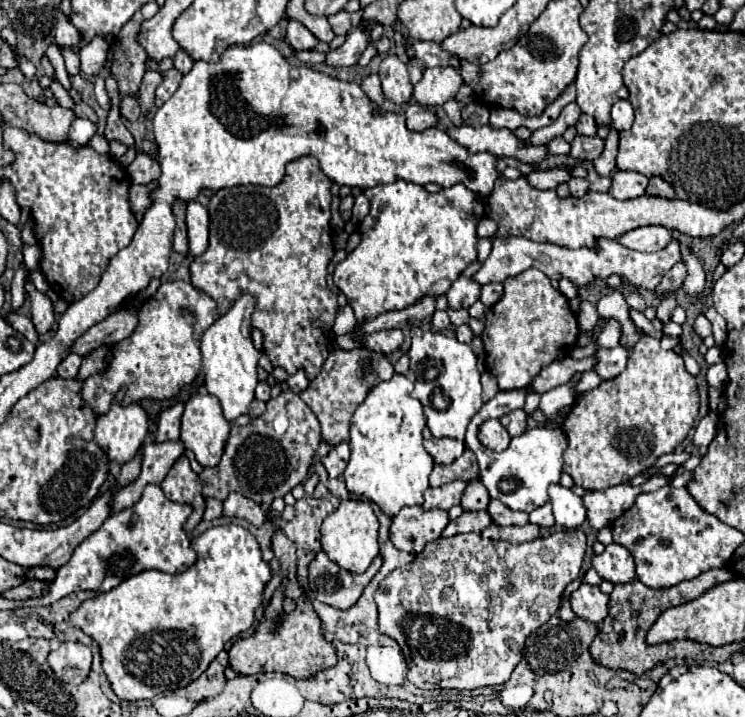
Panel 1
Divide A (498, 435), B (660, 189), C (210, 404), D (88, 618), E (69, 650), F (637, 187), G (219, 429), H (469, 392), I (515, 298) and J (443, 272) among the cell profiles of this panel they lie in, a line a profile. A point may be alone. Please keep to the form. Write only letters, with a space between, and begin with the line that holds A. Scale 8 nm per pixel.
A
B
C G
D
E
F
H
I
J

